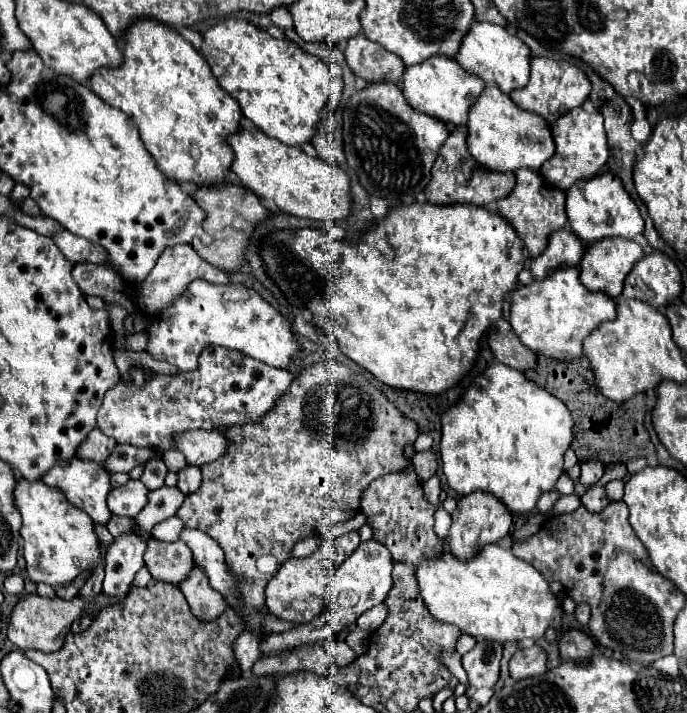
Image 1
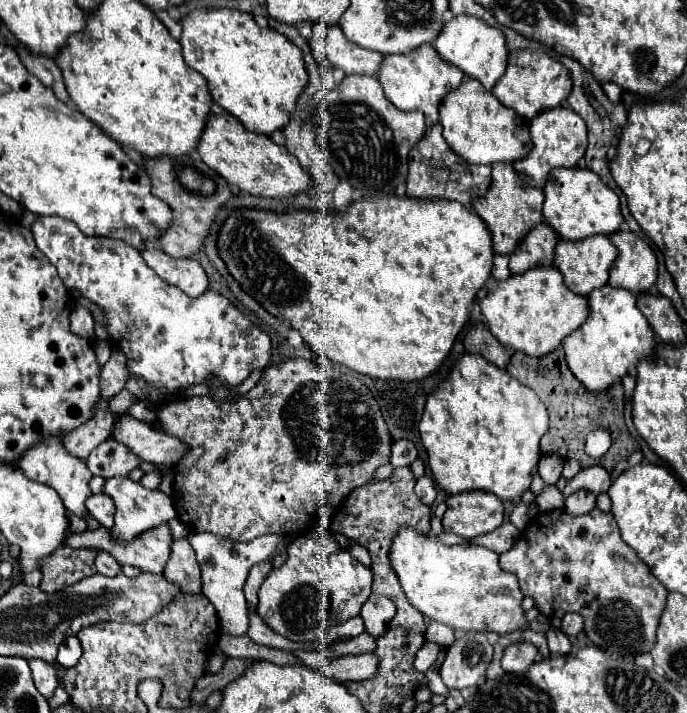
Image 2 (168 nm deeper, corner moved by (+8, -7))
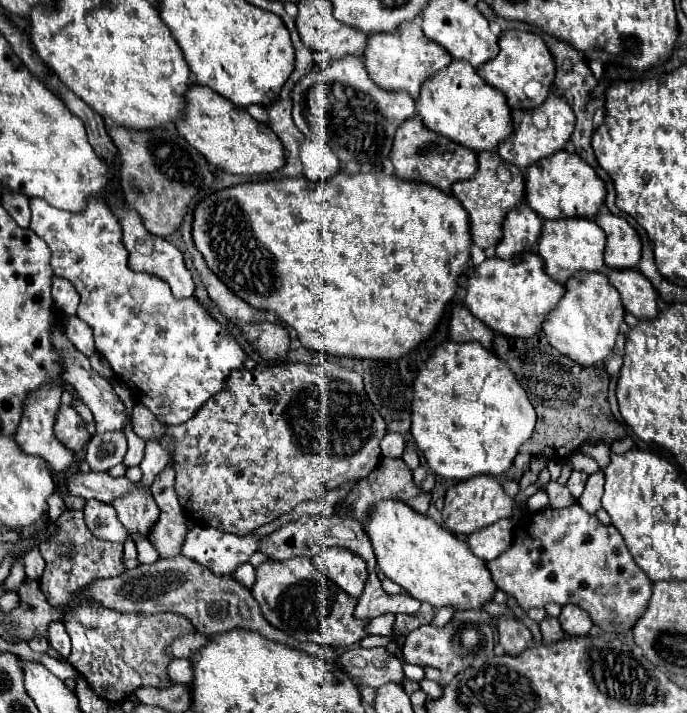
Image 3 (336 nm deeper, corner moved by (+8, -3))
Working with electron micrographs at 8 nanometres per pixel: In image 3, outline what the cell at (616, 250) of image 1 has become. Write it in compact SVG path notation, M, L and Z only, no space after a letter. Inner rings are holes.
M544 221L538 255L544 259L544 269L558 283L566 283L578 271L602 271L604 267L606 233L594 221Z

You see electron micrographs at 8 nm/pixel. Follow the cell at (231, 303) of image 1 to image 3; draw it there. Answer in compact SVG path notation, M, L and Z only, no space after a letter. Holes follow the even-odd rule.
M30 199L30 211L30 229L34 229L52 251L50 265L54 275L68 279L82 299L78 317L94 329L96 351L108 359L118 379L122 375L122 381L130 387L136 401L150 407L160 423L180 425L188 421L208 397L226 389L226 379L234 369L244 369L244 347L194 295L190 299L176 299L164 279L150 273L136 273L128 267L128 249L122 243L122 227L106 203L90 201L86 213L70 213L56 209L42 199Z

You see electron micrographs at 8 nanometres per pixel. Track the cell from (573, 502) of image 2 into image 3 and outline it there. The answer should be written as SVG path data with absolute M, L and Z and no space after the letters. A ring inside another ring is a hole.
M572 471L572 475L570 475L570 479L568 479L568 489L570 489L570 493L574 495L574 499L578 499L582 493L584 493L584 485L586 485L586 479L588 479L588 475L586 473L582 473L582 471Z

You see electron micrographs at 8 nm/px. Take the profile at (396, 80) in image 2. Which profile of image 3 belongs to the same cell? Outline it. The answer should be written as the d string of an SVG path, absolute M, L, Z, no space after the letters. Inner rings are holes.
M406 23L398 33L374 33L374 37L368 37L364 63L370 73L370 79L382 89L406 91L410 93L410 97L418 99L422 85L438 71L446 69L452 63L452 57L438 43L426 39L418 23Z

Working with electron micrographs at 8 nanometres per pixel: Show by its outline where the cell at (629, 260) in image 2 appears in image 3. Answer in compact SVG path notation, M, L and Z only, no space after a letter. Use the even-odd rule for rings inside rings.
M600 213L594 221L604 229L608 237L604 257L606 269L634 269L642 259L642 239L636 229L624 217L616 217L612 213Z

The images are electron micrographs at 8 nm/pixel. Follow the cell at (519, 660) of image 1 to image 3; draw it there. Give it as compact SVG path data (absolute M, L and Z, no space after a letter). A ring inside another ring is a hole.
M500 617L500 621L498 621L498 633L500 633L500 645L504 647L506 655L514 657L514 655L522 653L526 647L530 647L532 633L518 619Z

